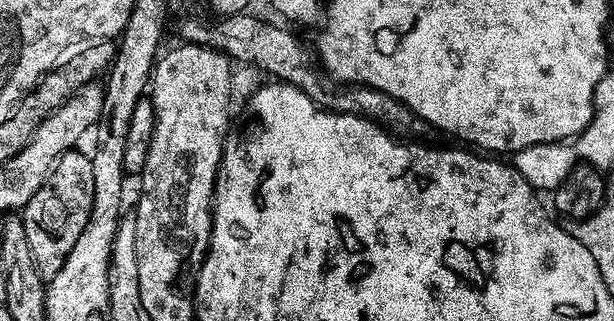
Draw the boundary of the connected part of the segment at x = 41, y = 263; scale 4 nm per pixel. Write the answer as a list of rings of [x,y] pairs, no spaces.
[[[80,149],[66,152],[48,180],[30,197],[30,201],[22,208],[22,218],[26,229],[26,241],[30,241],[30,253],[34,257],[34,265],[45,281],[52,279],[66,265],[66,257],[70,257],[70,249],[74,249],[74,241],[82,237],[82,229],[86,229],[86,221],[90,221],[90,209],[94,205],[94,169],[92,160]]]

